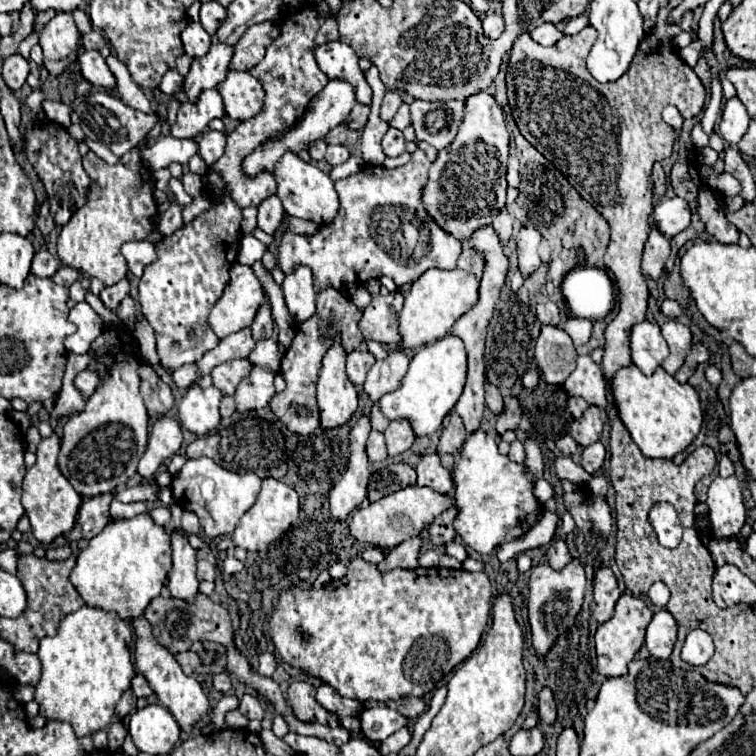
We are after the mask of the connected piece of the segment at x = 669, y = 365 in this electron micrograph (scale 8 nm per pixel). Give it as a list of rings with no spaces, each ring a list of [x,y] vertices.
[[[665,321],[661,325],[661,333],[665,341],[669,343],[669,357],[663,361],[663,369],[669,375],[675,375],[675,371],[683,365],[689,349],[691,349],[691,331],[687,325],[679,321]]]

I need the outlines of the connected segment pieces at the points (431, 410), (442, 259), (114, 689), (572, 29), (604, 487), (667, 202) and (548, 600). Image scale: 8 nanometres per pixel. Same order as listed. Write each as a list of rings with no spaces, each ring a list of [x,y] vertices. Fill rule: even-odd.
[[[445,335],[443,339],[421,347],[413,355],[413,359],[409,361],[409,369],[401,379],[401,387],[395,389],[393,393],[383,395],[379,399],[379,407],[389,421],[409,419],[417,437],[431,435],[441,427],[443,417],[453,409],[453,405],[461,397],[465,373],[467,373],[467,353],[463,341],[455,335]]]
[[[417,149],[411,153],[411,161],[397,169],[387,169],[381,165],[363,165],[355,175],[349,175],[345,179],[335,181],[335,191],[339,195],[339,211],[337,217],[321,225],[317,235],[297,235],[287,231],[279,243],[279,265],[283,273],[289,273],[297,261],[301,265],[309,265],[315,277],[315,289],[321,291],[325,285],[333,285],[335,289],[341,289],[341,283],[365,283],[369,277],[381,277],[387,275],[395,281],[397,287],[405,283],[413,283],[419,279],[427,269],[453,269],[457,265],[457,259],[461,255],[461,241],[455,239],[451,233],[443,231],[435,219],[425,211],[423,207],[423,187],[427,183],[427,171],[431,167],[431,161]],[[405,225],[415,225],[419,231],[419,239],[415,245],[409,245],[405,239]]]
[[[85,605],[67,615],[55,637],[43,637],[39,641],[37,657],[41,661],[41,677],[35,685],[39,715],[51,721],[71,723],[77,737],[105,729],[111,723],[117,701],[129,689],[135,675],[131,647],[131,625],[115,613]]]
[[[586,14],[577,16],[574,20],[570,19],[566,22],[565,29],[562,31],[564,35],[573,35],[579,33],[589,25],[589,19]]]
[[[592,476],[588,483],[588,487],[593,495],[606,495],[609,488],[609,482],[603,476]]]
[[[665,197],[661,199],[653,213],[649,215],[649,225],[659,229],[665,237],[673,237],[681,233],[691,223],[691,211],[685,199],[681,197]]]
[[[573,559],[563,571],[551,569],[549,563],[541,563],[531,569],[527,611],[529,611],[529,625],[531,625],[531,641],[537,657],[543,659],[551,651],[559,635],[563,635],[573,625],[583,605],[583,595],[585,595],[585,571],[579,561]]]

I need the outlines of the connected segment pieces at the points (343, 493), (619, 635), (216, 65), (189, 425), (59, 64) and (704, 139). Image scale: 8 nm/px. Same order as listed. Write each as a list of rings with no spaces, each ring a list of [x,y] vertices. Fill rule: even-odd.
[[[363,415],[357,425],[351,429],[349,435],[349,449],[351,459],[347,465],[347,473],[343,479],[329,491],[329,511],[333,521],[345,521],[367,497],[367,483],[369,483],[369,459],[365,453],[365,441],[369,437],[369,417]]]
[[[623,593],[615,605],[615,613],[607,623],[601,623],[595,633],[595,648],[597,671],[605,677],[619,677],[627,673],[629,661],[635,657],[635,653],[645,643],[645,629],[651,621],[653,613],[645,605],[643,599],[633,597],[631,593]]]
[[[211,45],[207,55],[195,57],[189,73],[183,79],[181,89],[173,95],[175,101],[193,103],[199,99],[201,91],[217,87],[227,77],[231,57],[233,57],[233,47],[229,45]]]
[[[191,387],[179,405],[181,425],[187,431],[195,433],[197,437],[203,437],[209,431],[213,431],[221,421],[219,417],[221,397],[223,395],[215,387],[209,387],[209,389]]]
[[[57,13],[43,29],[39,45],[43,49],[43,65],[45,69],[57,77],[61,75],[69,63],[77,57],[77,49],[81,43],[81,33],[73,21],[71,13]]]
[[[700,123],[696,124],[693,127],[691,132],[691,137],[692,137],[692,143],[693,145],[695,145],[695,148],[697,149],[709,145],[709,135],[703,131]]]

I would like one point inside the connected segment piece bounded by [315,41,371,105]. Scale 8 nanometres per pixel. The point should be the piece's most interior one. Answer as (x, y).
(336, 59)

